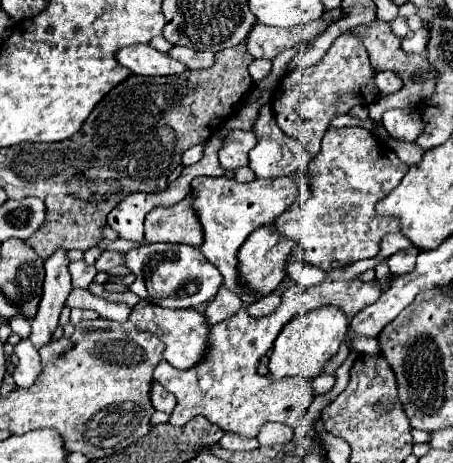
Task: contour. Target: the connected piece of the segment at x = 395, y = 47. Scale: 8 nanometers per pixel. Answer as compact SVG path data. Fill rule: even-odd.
M376 19L372 23L358 25L352 31L364 39L364 46L368 49L369 59L372 61L376 71L394 71L400 79L404 79L404 87L400 91L380 96L374 103L368 106L370 118L374 119L374 121L381 121L382 114L385 111L418 105L420 101L428 99L428 95L432 95L432 91L436 89L436 79L434 79L436 71L432 71L432 65L428 63L428 57L414 55L414 53L404 53L402 39L392 33L388 23Z

